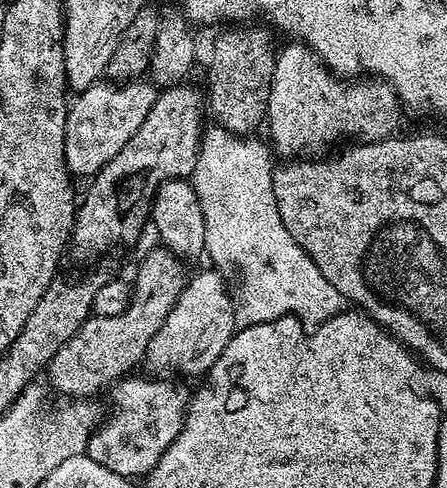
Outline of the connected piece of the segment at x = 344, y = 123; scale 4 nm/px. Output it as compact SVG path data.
M295 40L281 45L276 55L274 76L270 80L270 100L266 119L267 137L274 147L275 153L281 154L284 160L300 160L305 156L316 156L327 146L340 142L343 138L352 138L353 143L377 142L383 138L391 138L397 133L402 115L402 103L393 86L383 80L345 80L337 76L320 61L309 46Z

